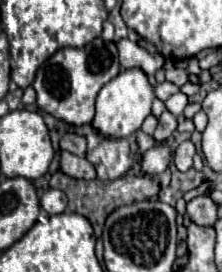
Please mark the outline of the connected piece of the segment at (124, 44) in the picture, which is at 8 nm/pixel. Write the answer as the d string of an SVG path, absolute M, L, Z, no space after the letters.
M128 39L118 41L118 51L120 51L122 69L138 67L146 75L154 75L164 65L164 57L162 55L150 55L144 47L140 47L138 43L132 43Z

